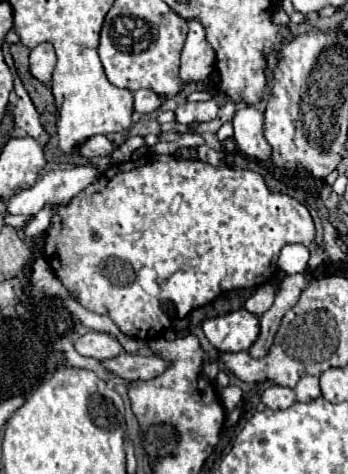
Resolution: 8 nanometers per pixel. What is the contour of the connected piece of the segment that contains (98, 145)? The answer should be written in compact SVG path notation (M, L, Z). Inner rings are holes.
M93 135L93 137L89 137L87 141L83 141L77 147L77 153L87 157L87 159L101 157L101 155L111 155L113 151L115 151L115 147L113 147L113 143L105 135Z

